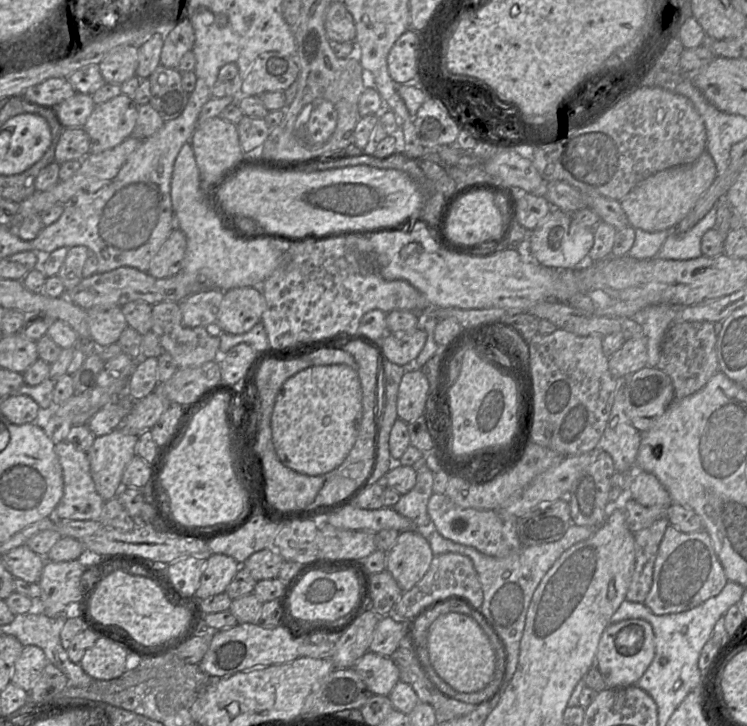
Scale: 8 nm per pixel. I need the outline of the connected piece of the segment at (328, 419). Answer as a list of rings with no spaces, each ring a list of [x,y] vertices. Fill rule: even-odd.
[[[319,365],[290,377],[279,390],[271,418],[273,443],[286,467],[319,476],[339,467],[353,448],[362,417],[358,373],[348,365]]]

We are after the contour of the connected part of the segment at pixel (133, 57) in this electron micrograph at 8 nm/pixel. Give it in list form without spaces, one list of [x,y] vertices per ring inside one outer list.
[[[119,46],[110,51],[99,63],[106,83],[121,85],[136,75],[139,48]]]

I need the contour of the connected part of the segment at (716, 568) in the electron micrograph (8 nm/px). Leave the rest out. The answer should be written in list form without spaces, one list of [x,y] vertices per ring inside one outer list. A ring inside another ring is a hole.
[[[670,524],[660,542],[653,583],[643,603],[656,615],[680,613],[718,595],[727,582],[709,534],[705,530],[683,533]]]

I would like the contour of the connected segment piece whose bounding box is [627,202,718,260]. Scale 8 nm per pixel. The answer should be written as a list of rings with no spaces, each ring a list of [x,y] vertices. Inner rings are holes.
[[[718,202],[684,234],[677,235],[672,229],[658,232],[635,229],[635,240],[627,255],[642,260],[656,256],[666,260],[689,260],[700,257],[702,236],[714,228],[717,208]]]

